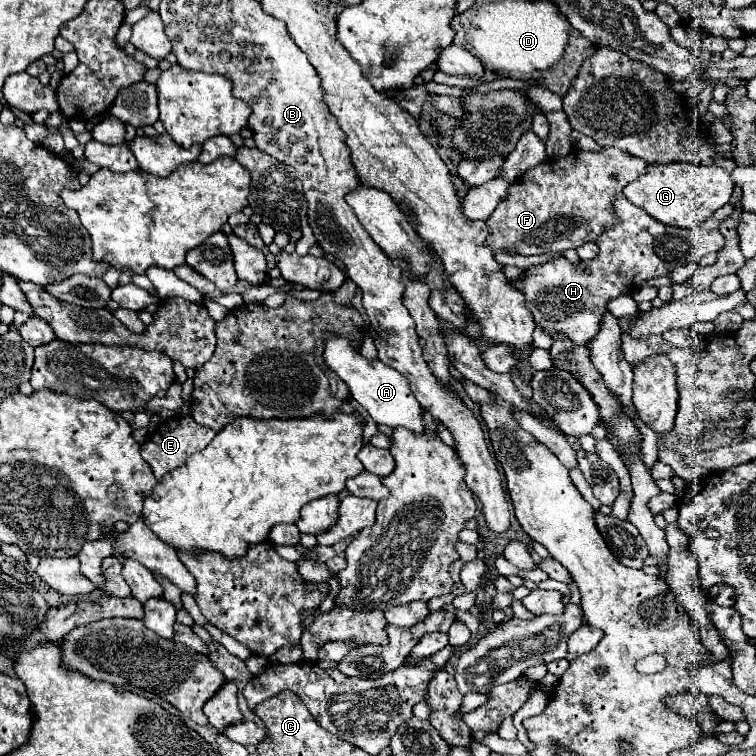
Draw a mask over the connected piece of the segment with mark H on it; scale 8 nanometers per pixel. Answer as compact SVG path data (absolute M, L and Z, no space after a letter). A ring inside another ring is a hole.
M616 196L614 212L618 214L620 224L608 228L598 238L598 258L592 262L582 262L580 268L570 264L566 258L532 266L532 270L526 270L524 280L516 282L516 288L520 288L526 296L526 306L532 310L534 322L540 324L550 336L564 332L576 344L590 342L602 324L602 314L610 298L640 288L644 280L666 276L676 266L700 262L706 254L722 250L724 236L720 234L720 222L732 216L728 206L722 206L698 228L684 230L656 222L656 218L634 206L626 200L626 196Z

